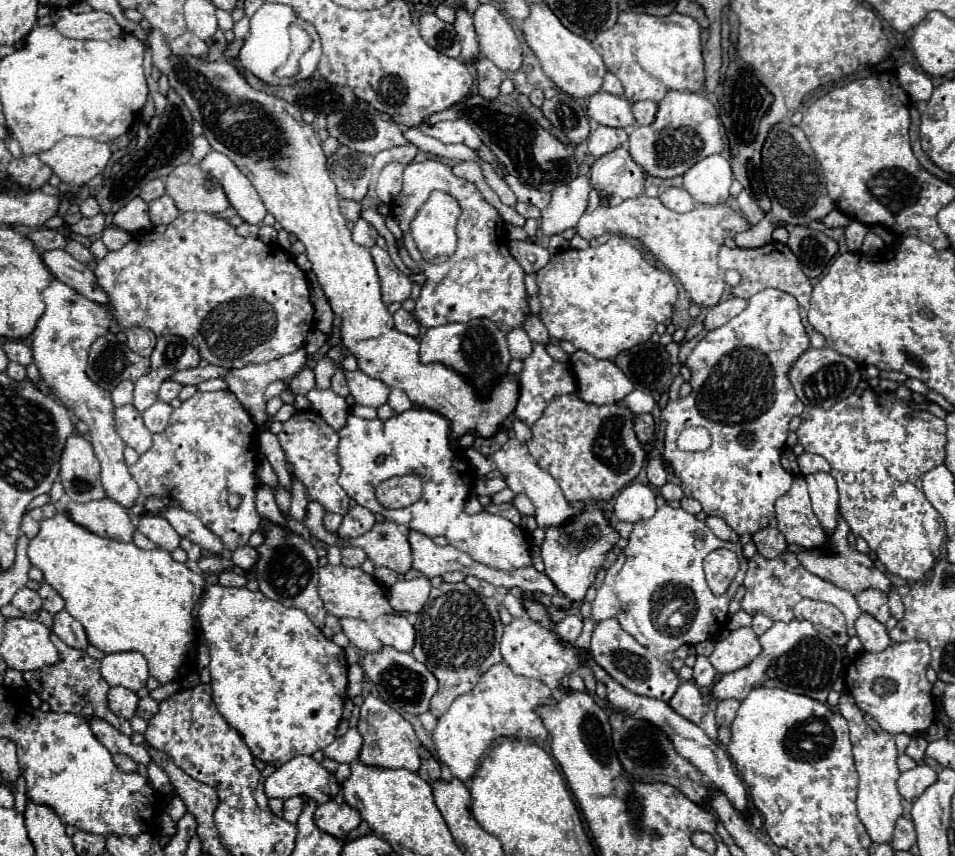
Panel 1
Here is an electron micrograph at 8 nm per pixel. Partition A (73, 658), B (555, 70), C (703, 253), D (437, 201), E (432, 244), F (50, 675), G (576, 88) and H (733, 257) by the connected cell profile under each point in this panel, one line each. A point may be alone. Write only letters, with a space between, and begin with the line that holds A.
A F
B G
C
D E
H

